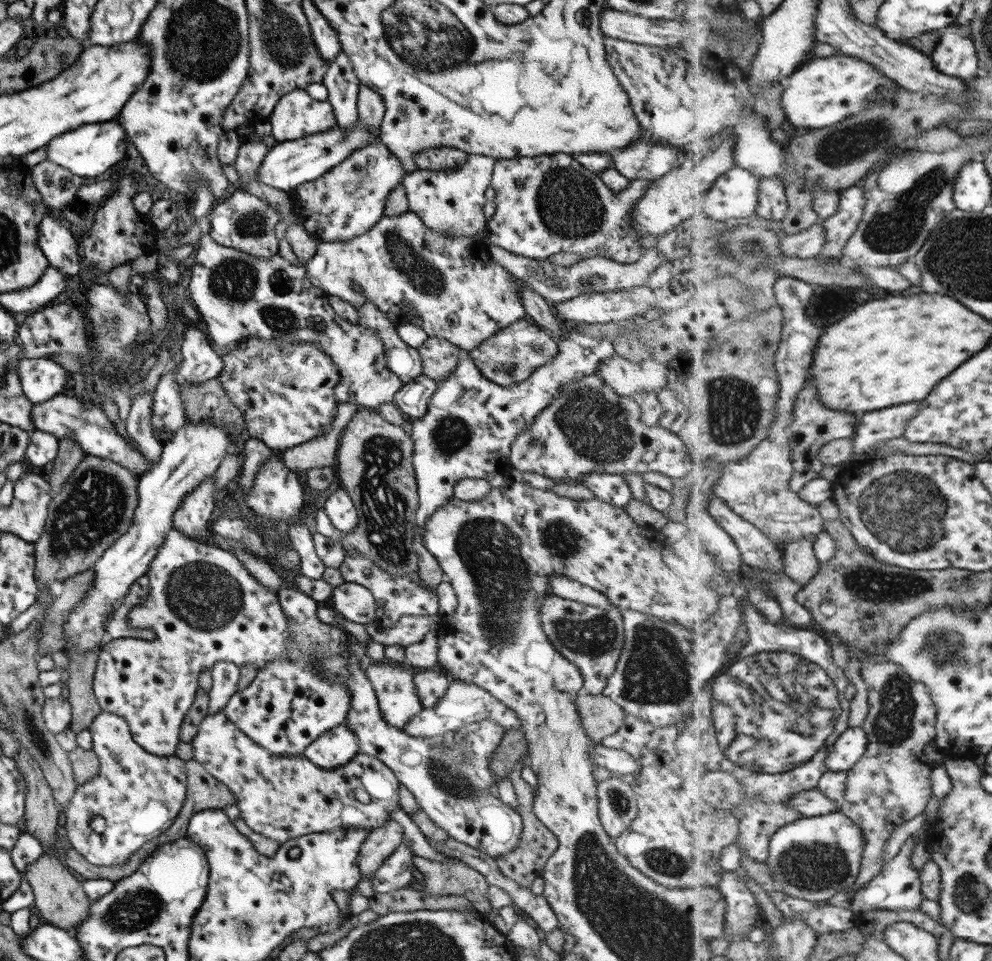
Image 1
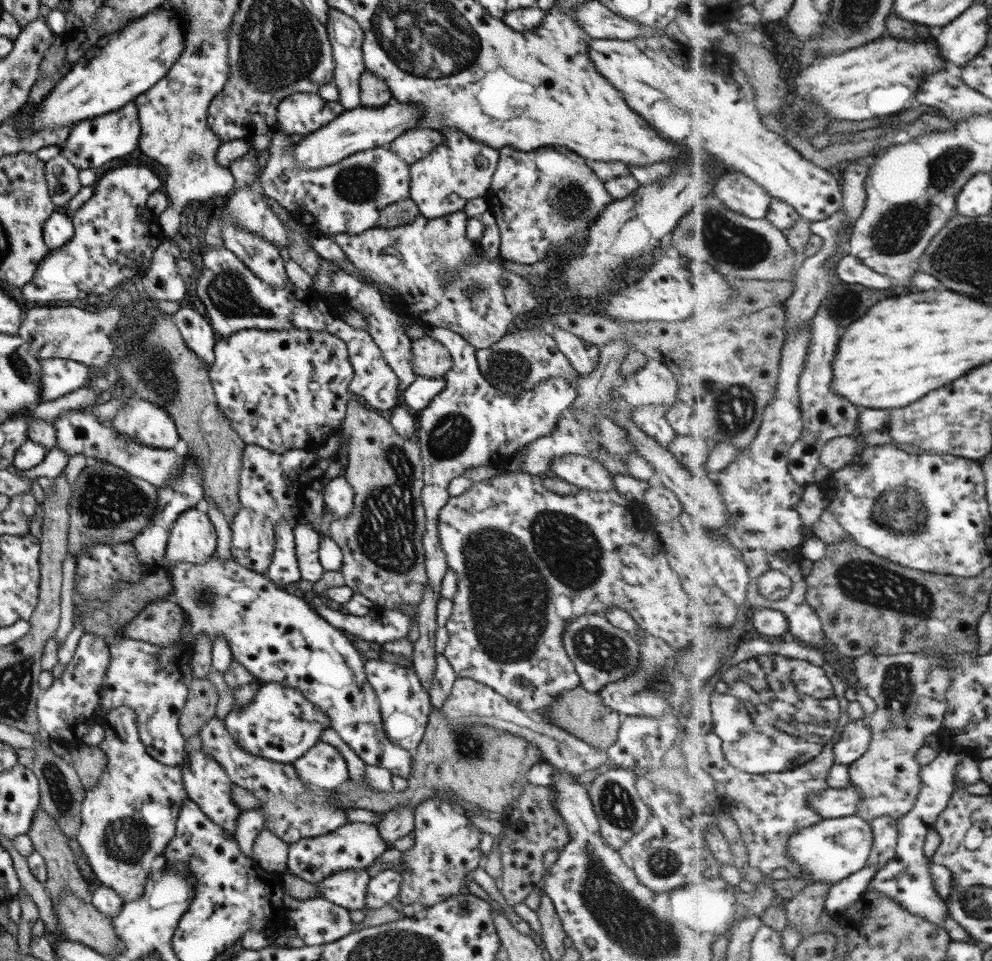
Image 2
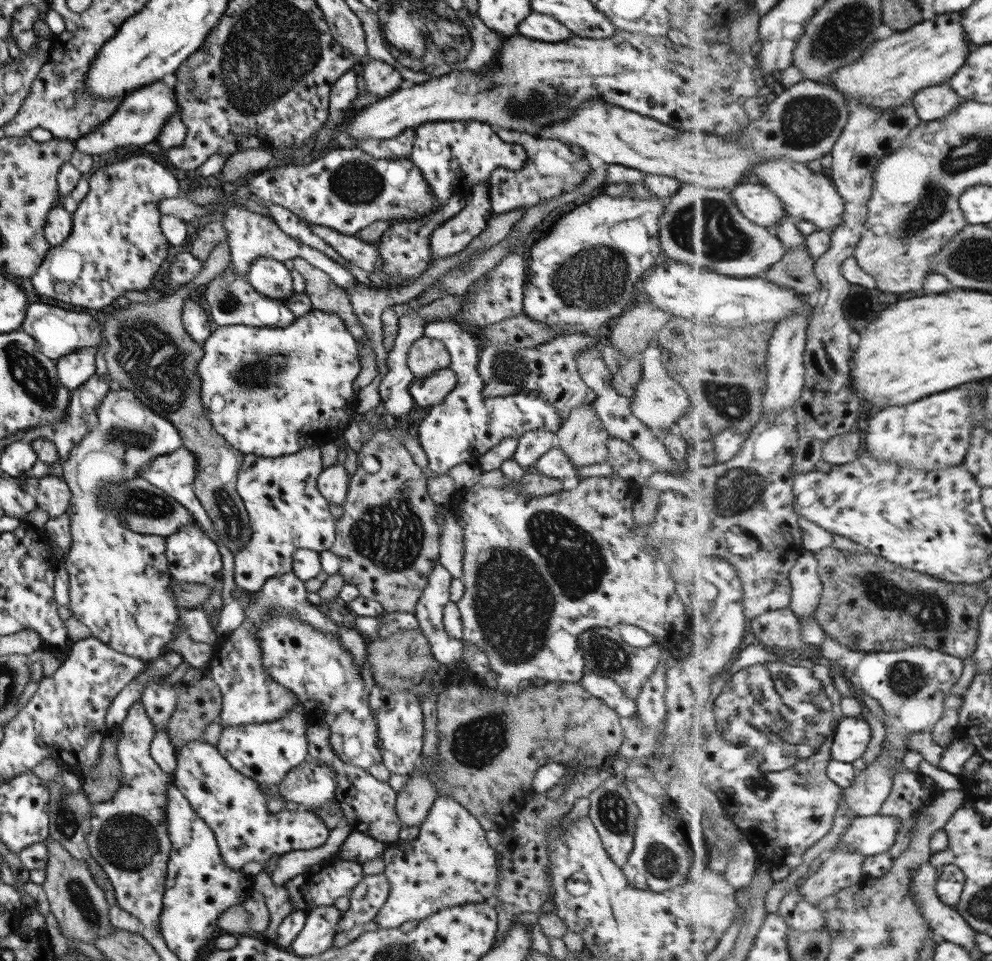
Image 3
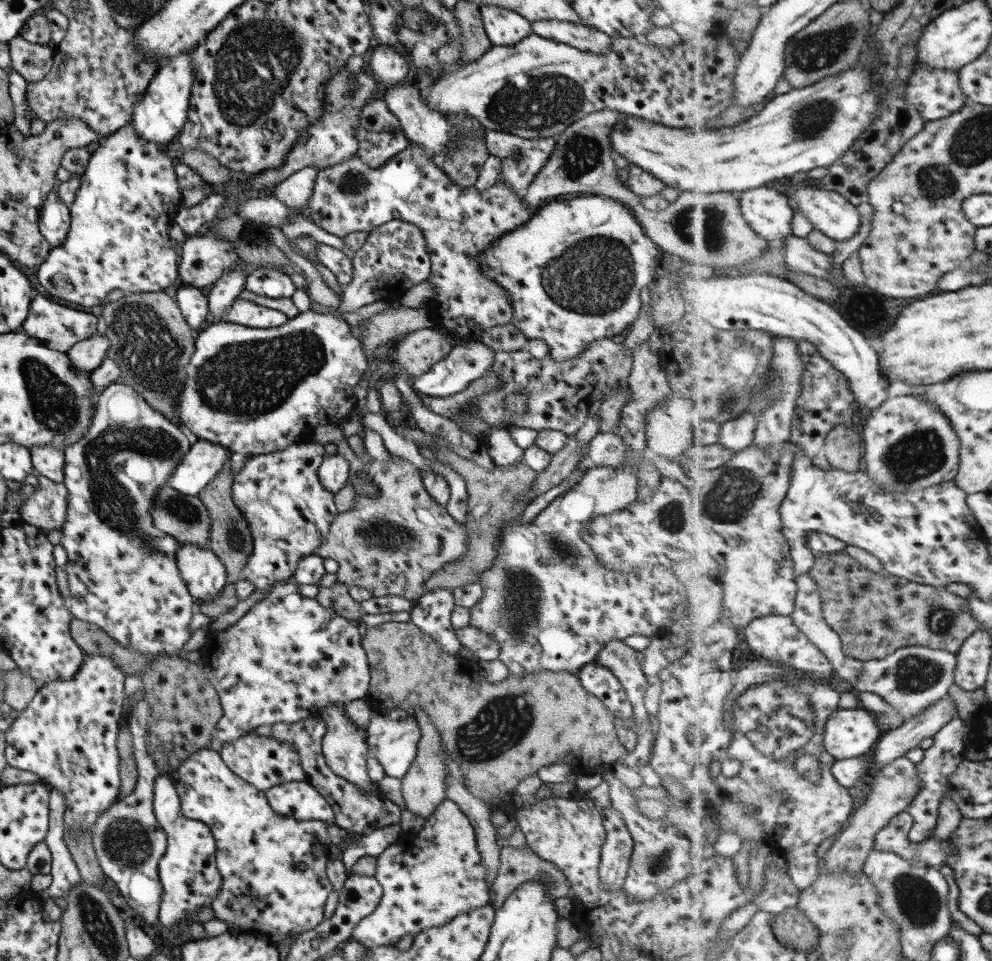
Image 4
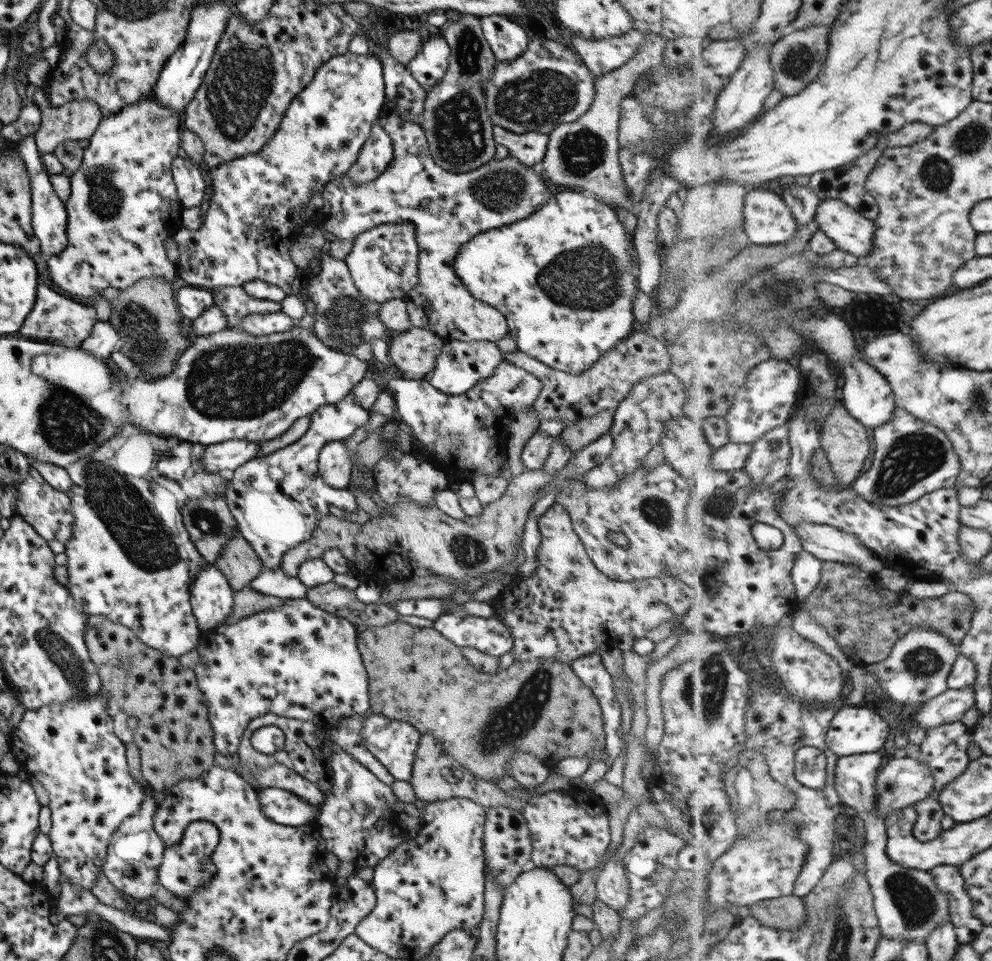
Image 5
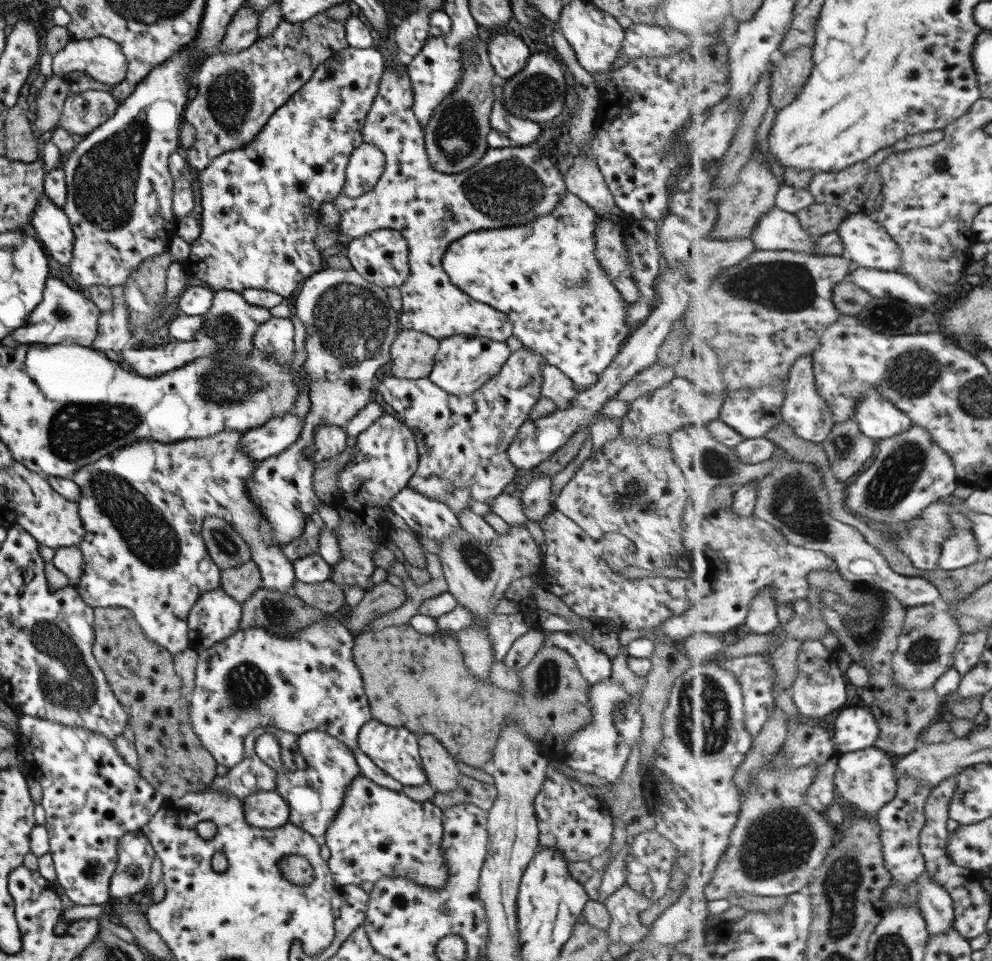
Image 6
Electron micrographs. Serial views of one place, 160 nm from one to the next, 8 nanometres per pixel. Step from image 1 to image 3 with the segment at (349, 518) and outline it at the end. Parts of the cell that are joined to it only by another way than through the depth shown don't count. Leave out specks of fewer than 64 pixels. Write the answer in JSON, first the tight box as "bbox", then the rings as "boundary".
{"bbox":[316,463,348,506],"boundary":[[[334,463],[323,467],[316,478],[316,486],[327,502],[341,506],[348,490],[347,473],[343,465]]]}

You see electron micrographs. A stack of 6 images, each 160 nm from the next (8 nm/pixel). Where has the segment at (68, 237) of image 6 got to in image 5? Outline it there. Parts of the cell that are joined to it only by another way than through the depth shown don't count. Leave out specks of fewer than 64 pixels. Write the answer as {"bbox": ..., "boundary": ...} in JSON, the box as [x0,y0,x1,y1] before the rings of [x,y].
{"bbox":[17,135,67,257],"boundary":[[[27,135],[25,139],[17,141],[20,160],[23,162],[26,173],[30,177],[30,199],[31,199],[31,218],[30,224],[35,238],[38,239],[41,253],[51,257],[57,255],[61,250],[67,247],[66,224],[67,216],[64,203],[57,198],[53,192],[51,183],[48,181],[48,173],[44,170],[40,157],[37,155],[38,150],[34,143],[33,135]]]}

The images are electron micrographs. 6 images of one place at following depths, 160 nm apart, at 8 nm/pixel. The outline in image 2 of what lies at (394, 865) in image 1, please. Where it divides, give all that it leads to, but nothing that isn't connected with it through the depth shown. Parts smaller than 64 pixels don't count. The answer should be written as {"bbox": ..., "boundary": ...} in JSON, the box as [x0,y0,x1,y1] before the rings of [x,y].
{"bbox":[363,869,400,911],"boundary":[[[385,869],[372,873],[366,884],[363,911],[394,903],[399,883],[400,873],[397,871]]]}

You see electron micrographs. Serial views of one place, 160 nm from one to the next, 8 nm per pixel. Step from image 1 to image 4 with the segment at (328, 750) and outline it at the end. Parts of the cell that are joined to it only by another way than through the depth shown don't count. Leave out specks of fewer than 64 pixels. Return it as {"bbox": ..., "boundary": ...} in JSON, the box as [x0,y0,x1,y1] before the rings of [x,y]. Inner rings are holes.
{"bbox":[264,779,401,876],"boundary":[[[306,779],[272,786],[264,791],[264,797],[279,816],[291,816],[297,821],[334,821],[329,803]],[[393,824],[393,826],[373,830],[367,835],[355,836],[350,842],[346,842],[346,848],[340,852],[339,859],[343,863],[347,876],[358,858],[365,855],[376,857],[384,848],[394,844],[401,834],[400,826]]]}

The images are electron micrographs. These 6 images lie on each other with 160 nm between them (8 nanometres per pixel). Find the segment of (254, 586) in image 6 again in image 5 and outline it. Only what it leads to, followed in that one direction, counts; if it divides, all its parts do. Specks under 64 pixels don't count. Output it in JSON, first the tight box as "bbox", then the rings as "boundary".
{"bbox":[213,529,262,591],"boundary":[[[237,529],[213,565],[226,578],[232,591],[249,587],[250,582],[262,570],[259,557]]]}

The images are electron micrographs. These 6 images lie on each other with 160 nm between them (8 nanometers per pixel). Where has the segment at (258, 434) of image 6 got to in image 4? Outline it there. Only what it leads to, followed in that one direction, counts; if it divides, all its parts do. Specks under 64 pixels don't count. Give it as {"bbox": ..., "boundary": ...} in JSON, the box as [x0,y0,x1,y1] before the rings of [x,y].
{"bbox":[165,440,232,497],"boundary":[[[197,440],[172,470],[165,486],[185,496],[197,497],[231,455],[232,452],[224,446]]]}

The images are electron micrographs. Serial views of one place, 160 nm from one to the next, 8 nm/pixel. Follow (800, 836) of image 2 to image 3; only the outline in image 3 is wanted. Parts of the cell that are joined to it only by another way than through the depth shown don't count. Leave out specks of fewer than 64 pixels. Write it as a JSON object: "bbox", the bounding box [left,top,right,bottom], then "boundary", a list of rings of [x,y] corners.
{"bbox":[836,816,898,857],"boundary":[[[857,816],[852,823],[847,826],[836,846],[843,847],[844,849],[855,849],[861,854],[873,857],[881,852],[887,852],[897,843],[898,826],[898,816]]]}

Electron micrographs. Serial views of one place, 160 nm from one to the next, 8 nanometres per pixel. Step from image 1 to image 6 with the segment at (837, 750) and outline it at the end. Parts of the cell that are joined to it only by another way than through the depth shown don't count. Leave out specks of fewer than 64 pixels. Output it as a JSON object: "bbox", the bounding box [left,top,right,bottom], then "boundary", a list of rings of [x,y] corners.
{"bbox":[834,705,881,754],"boundary":[[[864,705],[840,711],[834,722],[834,742],[842,754],[873,747],[881,736],[881,725]]]}

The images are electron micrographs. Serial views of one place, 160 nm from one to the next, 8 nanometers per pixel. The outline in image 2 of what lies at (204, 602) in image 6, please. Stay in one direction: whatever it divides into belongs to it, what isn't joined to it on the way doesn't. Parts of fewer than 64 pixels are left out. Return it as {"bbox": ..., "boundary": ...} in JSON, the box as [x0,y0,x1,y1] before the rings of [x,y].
{"bbox":[163,506,215,570],"boundary":[[[203,506],[187,508],[182,513],[179,513],[173,521],[167,542],[165,543],[163,566],[167,570],[178,562],[203,564],[205,560],[214,556],[214,552],[215,530],[207,518]]]}

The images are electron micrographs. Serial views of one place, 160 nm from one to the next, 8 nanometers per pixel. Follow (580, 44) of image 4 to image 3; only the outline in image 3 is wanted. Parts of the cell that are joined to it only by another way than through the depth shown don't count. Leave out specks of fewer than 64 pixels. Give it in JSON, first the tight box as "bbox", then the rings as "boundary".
{"bbox":[517,12,572,42],"boundary":[[[535,12],[527,15],[517,30],[517,34],[541,42],[561,42],[572,36],[572,32],[558,20]]]}

